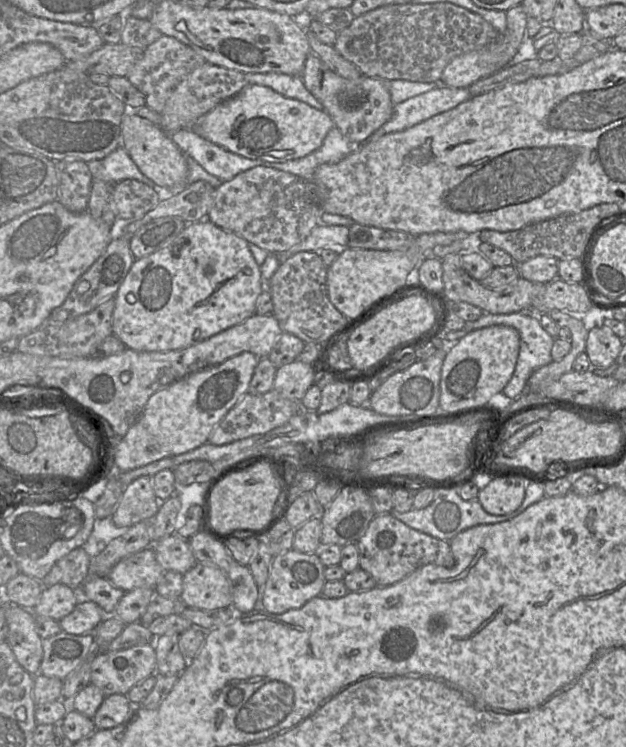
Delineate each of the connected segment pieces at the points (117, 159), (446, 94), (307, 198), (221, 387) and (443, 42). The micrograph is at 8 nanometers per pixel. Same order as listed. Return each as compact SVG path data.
M119 147L102 160L87 163L91 169L93 180L102 180L111 184L117 184L127 179L135 179L153 187L160 196L160 201L174 196L174 191L156 186L148 179L123 147Z
M440 85L429 92L394 105L391 118L378 128L368 140L377 140L385 134L413 127L458 106L471 97L468 88L450 88Z
M256 166L215 189L213 204L205 218L270 253L280 253L302 242L320 224L323 212L311 180L276 168Z
M242 352L217 366L191 373L152 394L140 417L115 447L113 472L127 472L208 443L214 427L248 393L258 362L253 353Z
M449 2L430 4L390 4L355 17L352 23L338 32L334 48L359 68L362 75L383 81L408 80L438 82L448 63L465 53L479 50L499 38L495 28L481 16Z

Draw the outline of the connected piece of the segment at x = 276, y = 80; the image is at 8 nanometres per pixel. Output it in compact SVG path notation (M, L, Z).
M278 72L246 73L251 84L268 86L279 94L303 101L310 106L323 110L323 104L306 88L300 75L288 75Z

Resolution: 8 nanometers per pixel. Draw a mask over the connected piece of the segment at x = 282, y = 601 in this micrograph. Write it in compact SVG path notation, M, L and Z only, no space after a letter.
M290 549L275 555L263 588L262 603L265 610L281 614L290 609L300 608L312 598L321 595L326 582L324 568L317 553L301 553Z

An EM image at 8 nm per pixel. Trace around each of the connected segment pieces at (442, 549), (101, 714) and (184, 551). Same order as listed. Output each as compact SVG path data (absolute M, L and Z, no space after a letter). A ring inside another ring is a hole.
M390 513L376 514L356 545L359 568L373 577L376 586L394 584L424 565L442 566L445 556L452 553L449 542L411 528Z
M113 694L105 697L92 718L95 730L106 730L121 725L131 714L133 707L135 706L128 700L127 695Z
M172 534L153 544L156 560L164 571L184 575L197 563L188 540Z

